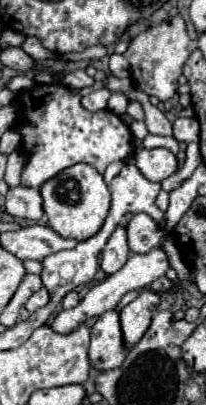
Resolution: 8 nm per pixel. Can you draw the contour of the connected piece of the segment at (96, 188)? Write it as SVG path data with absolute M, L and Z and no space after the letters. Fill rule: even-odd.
M75 163L73 167L59 171L53 179L47 179L41 185L39 193L43 197L43 211L47 215L49 227L61 237L77 241L89 239L101 229L111 205L111 193L103 175L89 163Z

